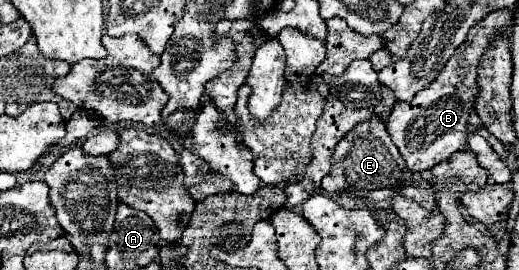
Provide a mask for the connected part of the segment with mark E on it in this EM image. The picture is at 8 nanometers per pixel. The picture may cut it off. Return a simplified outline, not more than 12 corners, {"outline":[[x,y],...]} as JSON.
{"outline":[[359,123],[335,147],[325,195],[385,201],[415,181],[385,123]]}

